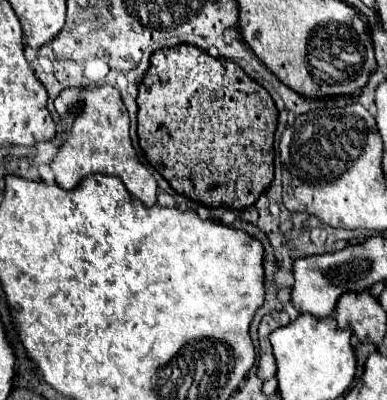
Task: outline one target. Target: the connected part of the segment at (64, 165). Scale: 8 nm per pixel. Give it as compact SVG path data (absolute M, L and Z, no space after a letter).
M86 86L86 88L66 88L58 94L54 100L56 112L66 124L66 142L60 146L58 154L50 162L56 184L64 190L72 190L78 186L82 178L88 174L110 174L118 176L126 190L138 198L144 206L156 204L158 186L154 176L142 166L136 158L136 150L132 148L130 134L128 134L128 112L124 102L120 100L120 94L114 86Z

